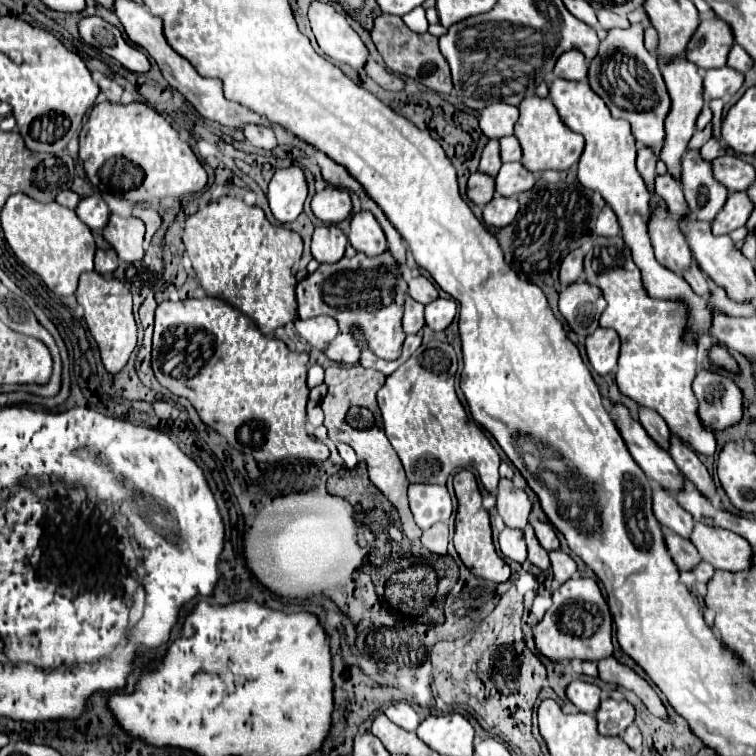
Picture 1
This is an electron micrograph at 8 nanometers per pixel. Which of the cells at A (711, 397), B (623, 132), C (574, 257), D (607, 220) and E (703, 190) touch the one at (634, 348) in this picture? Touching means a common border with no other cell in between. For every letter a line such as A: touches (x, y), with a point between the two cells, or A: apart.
A: touches (697, 408)
B: touches (653, 297)
C: touches (582, 265)
D: touches (608, 236)
E: apart

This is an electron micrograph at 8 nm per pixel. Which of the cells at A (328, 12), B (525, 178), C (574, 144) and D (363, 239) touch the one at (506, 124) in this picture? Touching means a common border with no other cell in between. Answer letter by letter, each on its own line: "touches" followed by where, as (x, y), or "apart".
A: apart
B: apart
C: touches (516, 120)
D: apart

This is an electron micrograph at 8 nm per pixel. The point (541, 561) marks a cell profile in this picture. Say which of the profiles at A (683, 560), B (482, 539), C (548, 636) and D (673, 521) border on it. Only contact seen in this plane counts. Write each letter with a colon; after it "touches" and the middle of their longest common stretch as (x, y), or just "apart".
A: apart
B: apart
C: apart
D: apart

